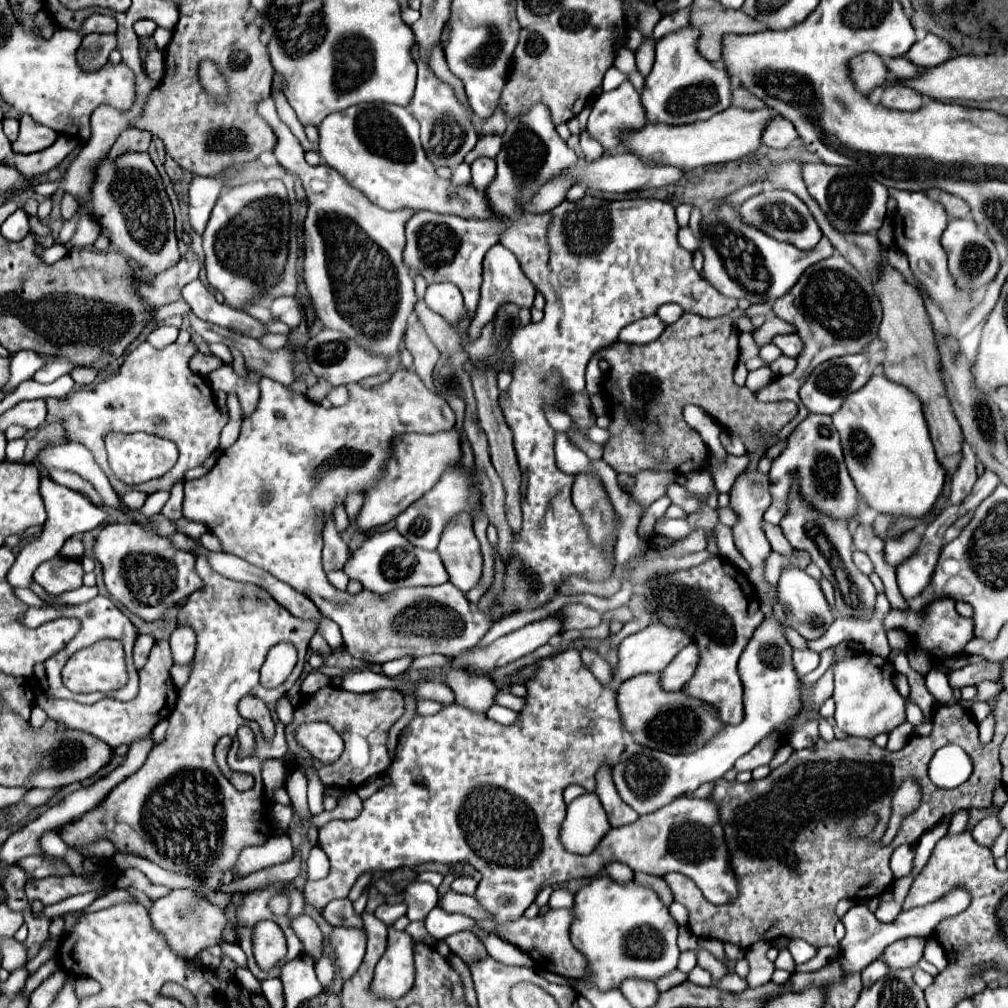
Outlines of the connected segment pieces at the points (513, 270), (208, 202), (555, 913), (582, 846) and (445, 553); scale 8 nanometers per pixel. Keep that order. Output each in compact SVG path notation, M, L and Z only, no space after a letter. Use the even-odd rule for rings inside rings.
M493 245L483 261L483 285L481 285L481 299L479 299L479 305L477 305L477 311L467 327L467 339L469 341L475 341L483 327L487 323L491 323L491 319L495 319L495 313L497 309L503 305L503 303L515 303L520 308L531 309L533 307L535 295L537 289L535 285L525 276L521 269L521 265L515 255L509 251L503 245ZM525 289L525 291L523 291Z
M195 175L189 187L189 221L197 235L203 235L211 209L223 189L223 181L215 177Z
M551 909L545 915L537 915L535 919L527 919L521 917L519 921L511 921L511 923L497 923L499 929L499 937L503 941L509 941L517 947L521 947L523 951L527 951L537 965L541 965L547 971L555 971L567 979L581 979L587 977L589 973L589 963L585 959L585 955L581 951L577 951L569 939L569 927L573 925L571 921L575 921L573 909Z
M587 793L569 803L559 841L569 853L589 855L597 849L609 829L611 825L599 797L595 797L595 793Z
M459 513L451 519L441 535L441 543L437 547L441 561L449 573L449 581L457 585L463 593L477 587L483 555L481 545L473 533L473 521L469 513Z

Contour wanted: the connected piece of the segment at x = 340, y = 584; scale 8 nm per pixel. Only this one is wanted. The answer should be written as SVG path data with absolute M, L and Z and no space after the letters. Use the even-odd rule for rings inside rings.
M331 571L331 573L327 573L327 579L329 579L329 583L331 583L333 587L343 589L343 591L345 591L345 587L347 587L347 583L349 583L349 579L347 579L347 575L345 575L343 571Z

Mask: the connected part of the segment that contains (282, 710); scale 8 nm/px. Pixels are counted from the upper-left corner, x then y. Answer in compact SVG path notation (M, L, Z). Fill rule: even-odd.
M281 699L277 703L277 715L279 715L279 719L281 719L283 725L289 725L291 723L291 719L293 719L293 707L291 707L289 699Z

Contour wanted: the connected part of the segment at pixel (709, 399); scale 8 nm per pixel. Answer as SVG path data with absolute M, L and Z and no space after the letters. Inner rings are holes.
M735 309L727 317L703 319L699 315L685 313L677 323L665 327L659 339L649 345L629 345L615 343L613 347L601 351L601 357L609 361L611 369L603 379L603 393L611 407L609 441L605 443L603 461L615 471L635 475L639 469L653 469L653 463L663 465L663 469L675 471L679 475L689 475L707 467L709 449L701 447L701 437L683 419L685 405L703 407L721 427L737 433L749 451L759 445L765 449L765 441L757 441L755 431L767 439L775 429L787 425L795 413L797 405L791 401L761 403L755 401L755 393L747 387L737 387L733 381L733 371L737 365L737 327L733 319L741 317L743 311ZM635 413L639 417L657 423L661 433L657 437L645 437L635 425L629 425L627 417ZM647 445L661 445L665 449L665 459L659 461L647 453Z

